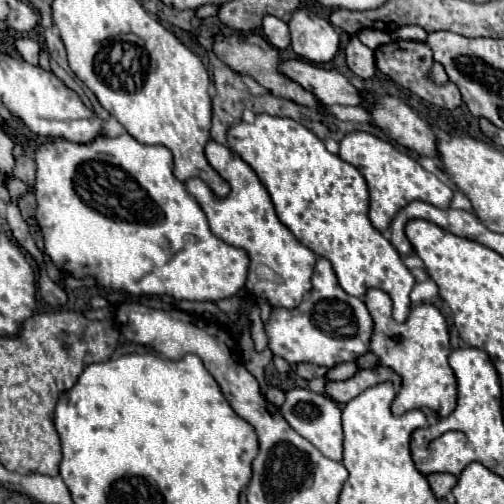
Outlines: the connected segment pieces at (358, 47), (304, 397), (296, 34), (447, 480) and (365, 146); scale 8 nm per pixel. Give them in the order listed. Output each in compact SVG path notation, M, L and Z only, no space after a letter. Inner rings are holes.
M356 36L350 38L350 42L344 48L346 54L346 64L348 68L360 76L360 78L372 78L376 72L376 65L374 65L374 51L364 46Z
M292 388L286 392L286 400L280 406L280 412L284 420L308 442L312 442L326 458L330 460L342 460L342 410L336 400L332 400L328 394L316 394L310 388Z
M306 8L292 12L288 28L292 36L292 50L310 62L324 64L338 52L340 36L336 28Z
M430 474L428 476L428 484L430 484L430 488L432 488L432 492L434 492L434 496L438 500L442 500L442 498L446 498L450 494L456 480L458 478L452 476L452 474Z
M350 132L340 142L338 156L358 168L366 178L370 190L370 222L376 230L386 232L392 218L400 208L404 208L412 200L422 200L434 204L438 208L448 208L452 190L438 180L432 172L424 170L412 156L398 152L390 142L384 142L368 132Z

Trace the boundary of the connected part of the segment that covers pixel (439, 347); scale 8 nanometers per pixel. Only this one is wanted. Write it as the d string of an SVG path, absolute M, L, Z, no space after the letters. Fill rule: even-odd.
M370 288L364 302L374 320L374 330L370 336L370 350L378 356L378 364L394 370L402 378L398 396L392 402L394 416L400 416L408 410L434 410L438 416L448 416L456 406L456 378L448 366L450 342L446 320L438 308L430 304L420 304L412 308L406 322L398 324L392 318L392 302L386 292Z

